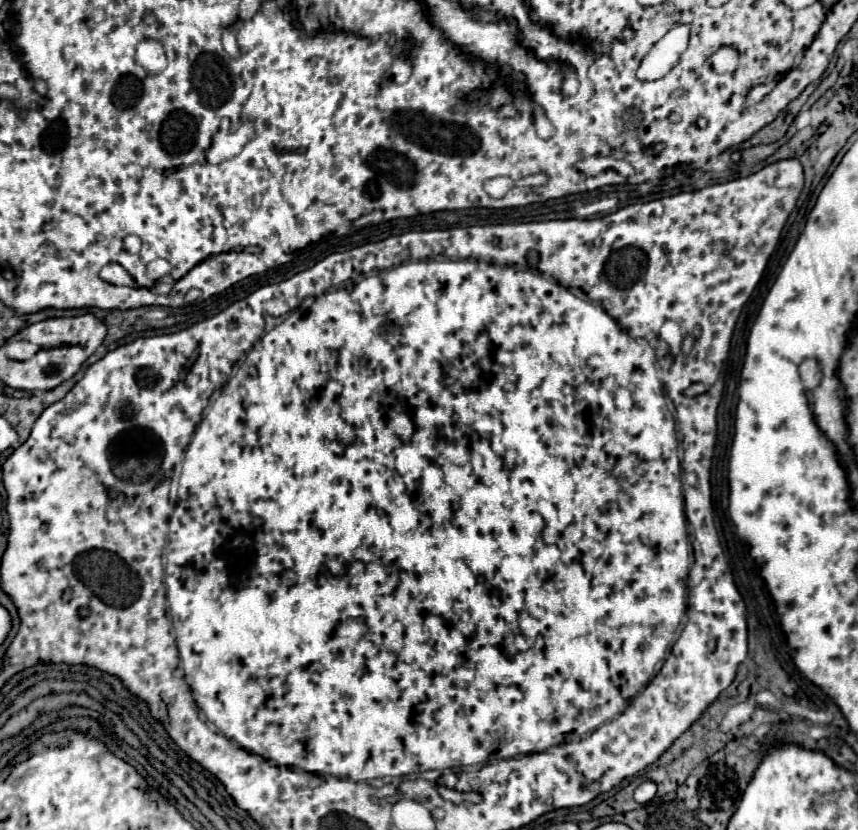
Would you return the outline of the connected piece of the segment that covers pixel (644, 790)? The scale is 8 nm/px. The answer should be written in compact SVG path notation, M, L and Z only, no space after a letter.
M645 781L645 783L641 783L635 789L635 801L645 805L645 803L649 803L655 797L655 793L657 793L657 785L653 781Z

